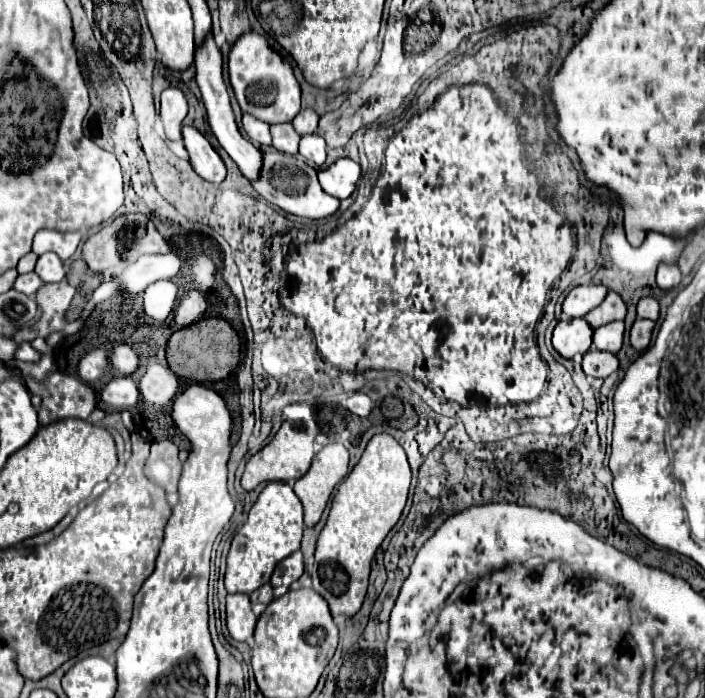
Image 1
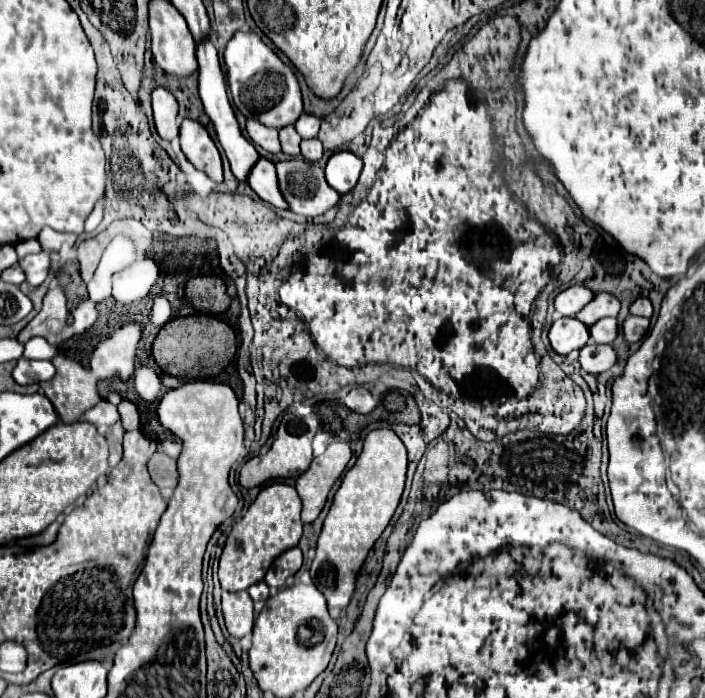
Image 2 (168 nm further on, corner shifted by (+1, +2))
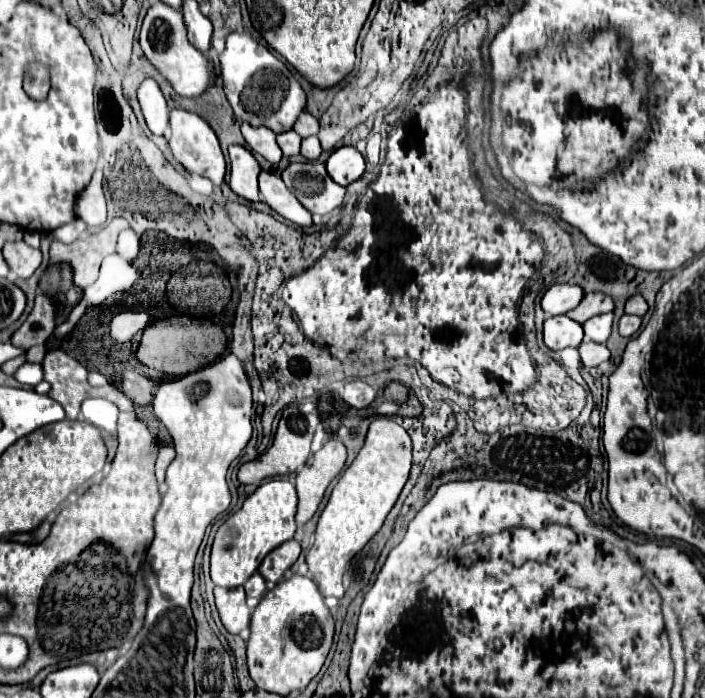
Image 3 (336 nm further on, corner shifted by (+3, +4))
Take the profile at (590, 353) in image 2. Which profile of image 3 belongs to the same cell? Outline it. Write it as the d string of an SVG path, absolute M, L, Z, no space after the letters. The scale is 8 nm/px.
M583 341L579 345L579 353L581 353L581 363L585 367L599 367L601 363L609 361L609 349L593 341Z

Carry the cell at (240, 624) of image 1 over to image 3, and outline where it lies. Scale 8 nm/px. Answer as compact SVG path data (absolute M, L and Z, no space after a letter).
M215 587L215 605L219 611L221 623L229 633L237 635L249 627L251 613L245 601L243 587L237 587L237 589Z

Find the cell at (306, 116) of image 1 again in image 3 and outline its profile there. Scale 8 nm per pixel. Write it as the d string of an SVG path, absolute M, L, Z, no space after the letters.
M303 111L303 113L299 115L299 119L295 121L293 129L295 129L295 131L301 135L301 137L317 135L317 133L319 133L319 121L317 121L317 117L313 117L311 113Z

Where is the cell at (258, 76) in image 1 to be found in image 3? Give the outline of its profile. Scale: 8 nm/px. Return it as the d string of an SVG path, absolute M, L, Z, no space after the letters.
M233 31L227 37L227 47L219 55L219 61L225 95L241 121L247 121L253 127L265 125L275 133L293 127L299 113L305 109L305 91L279 57L259 45L251 35Z

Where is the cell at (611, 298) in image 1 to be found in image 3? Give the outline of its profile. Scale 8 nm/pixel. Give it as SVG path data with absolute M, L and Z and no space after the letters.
M585 293L583 301L575 309L571 309L567 313L567 317L571 317L573 321L583 325L587 319L591 319L595 315L601 315L601 313L609 313L609 311L613 311L613 299L609 295L605 295L605 293Z

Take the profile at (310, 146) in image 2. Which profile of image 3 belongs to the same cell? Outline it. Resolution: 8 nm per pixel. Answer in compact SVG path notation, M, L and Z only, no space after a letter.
M305 137L303 143L301 143L301 155L315 161L319 155L321 155L321 145L319 145L319 139L317 137Z

